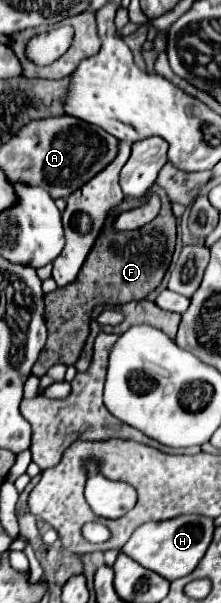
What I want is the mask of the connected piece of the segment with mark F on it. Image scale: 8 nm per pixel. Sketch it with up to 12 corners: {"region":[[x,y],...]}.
{"region":[[111,211],[79,277],[45,295],[47,343],[33,365],[75,365],[97,305],[155,291],[177,219],[117,231]]}

